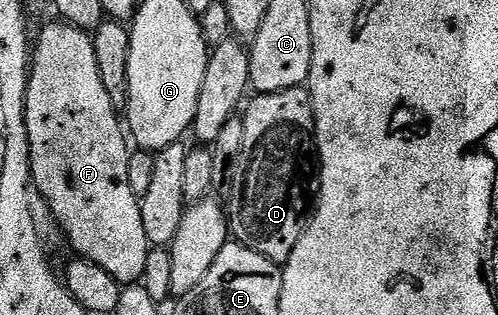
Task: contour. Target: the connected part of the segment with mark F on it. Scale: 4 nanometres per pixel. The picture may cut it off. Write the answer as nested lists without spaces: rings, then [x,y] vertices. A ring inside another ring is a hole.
[[[47,23],[41,29],[43,32],[36,36],[32,48],[26,95],[30,178],[37,195],[39,192],[46,199],[51,214],[58,219],[81,259],[96,262],[96,266],[108,270],[108,274],[123,286],[137,284],[144,274],[152,245],[148,234],[144,234],[140,199],[129,186],[128,166],[132,152],[130,148],[126,149],[128,136],[119,109],[114,107],[112,98],[108,98],[108,90],[104,90],[104,78],[100,78],[100,66],[96,66],[91,33],[83,32],[73,24],[57,23]]]

